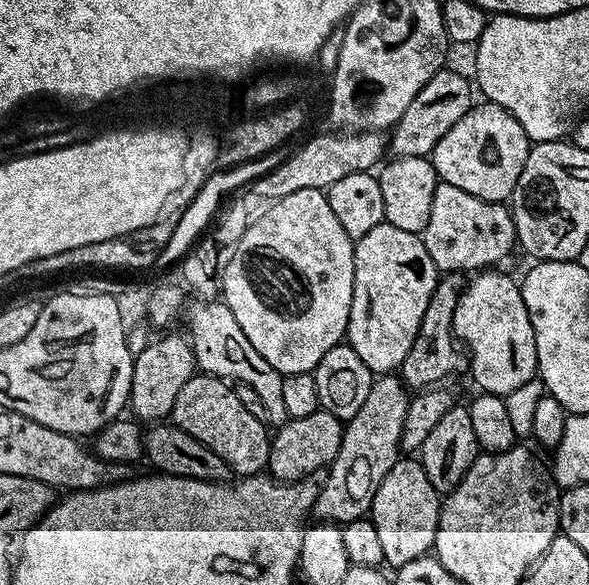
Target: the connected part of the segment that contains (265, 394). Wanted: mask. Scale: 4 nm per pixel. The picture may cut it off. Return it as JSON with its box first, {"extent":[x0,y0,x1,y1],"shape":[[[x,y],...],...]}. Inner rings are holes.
{"extent":[188,299,289,427],"shape":[[[208,299],[196,303],[188,313],[188,325],[192,328],[190,340],[192,350],[196,352],[196,367],[201,374],[223,377],[229,383],[239,383],[250,387],[262,399],[266,406],[266,422],[269,426],[279,427],[289,420],[284,396],[282,395],[283,373],[279,373],[258,351],[254,351],[254,343],[242,335],[242,327],[238,327],[238,319],[234,319],[234,311],[220,299]]]}

